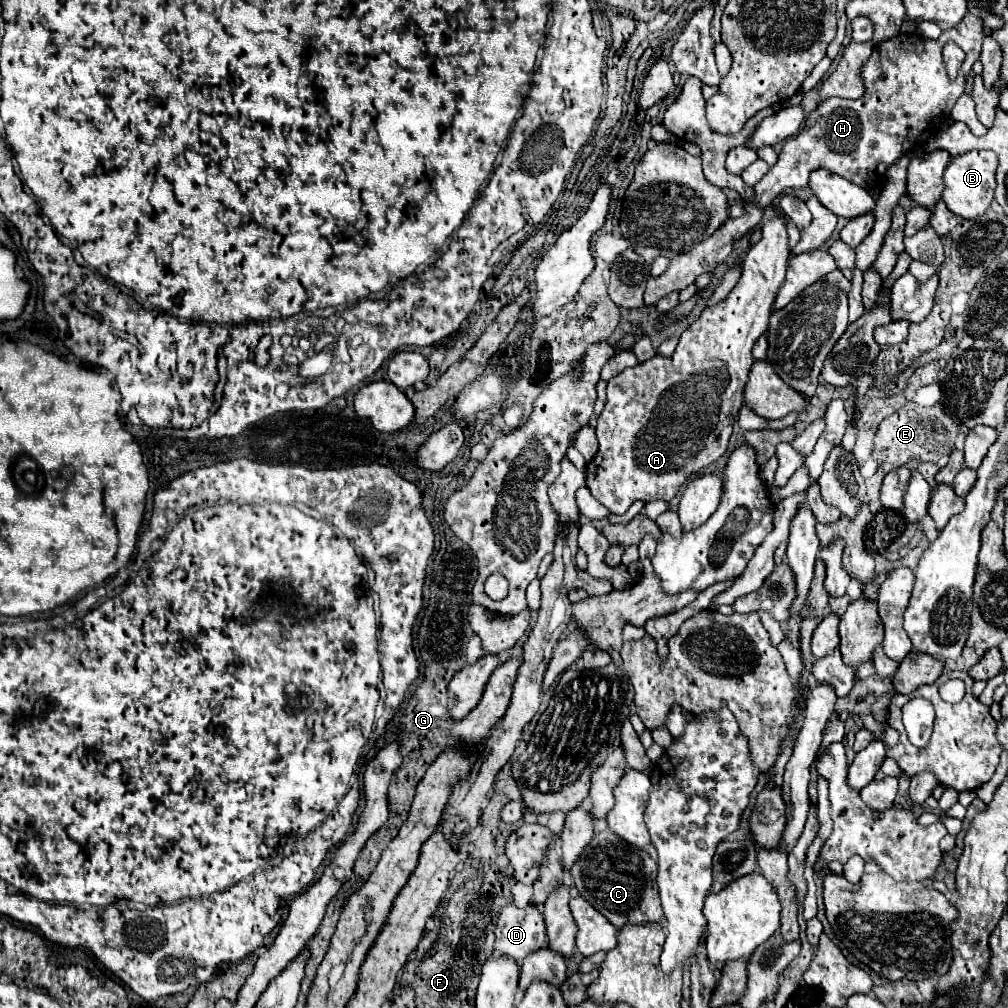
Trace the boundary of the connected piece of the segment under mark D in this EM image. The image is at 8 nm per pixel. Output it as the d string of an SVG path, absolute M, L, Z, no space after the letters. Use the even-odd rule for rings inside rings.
M510 904L502 908L496 920L496 952L522 962L528 954L540 950L546 942L546 926L534 906L518 908Z

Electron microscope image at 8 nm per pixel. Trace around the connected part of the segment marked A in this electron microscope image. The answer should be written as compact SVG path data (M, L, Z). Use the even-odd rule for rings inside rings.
M776 214L762 226L762 240L750 248L738 284L724 300L706 308L702 316L682 332L676 352L670 358L654 356L608 380L606 406L596 426L600 448L586 466L586 486L612 514L624 514L634 500L670 502L692 474L710 466L726 452L734 418L744 404L742 394L752 366L752 346L768 330L768 318L776 292L784 282L788 258L786 220Z

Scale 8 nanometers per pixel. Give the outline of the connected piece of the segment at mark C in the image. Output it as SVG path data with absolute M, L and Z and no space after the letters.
M608 828L594 834L592 842L584 848L584 854L580 854L570 874L580 896L586 898L616 928L622 928L624 924L652 924L664 920L656 882L656 862L646 850L620 842L620 838L616 838L616 834L612 834Z

